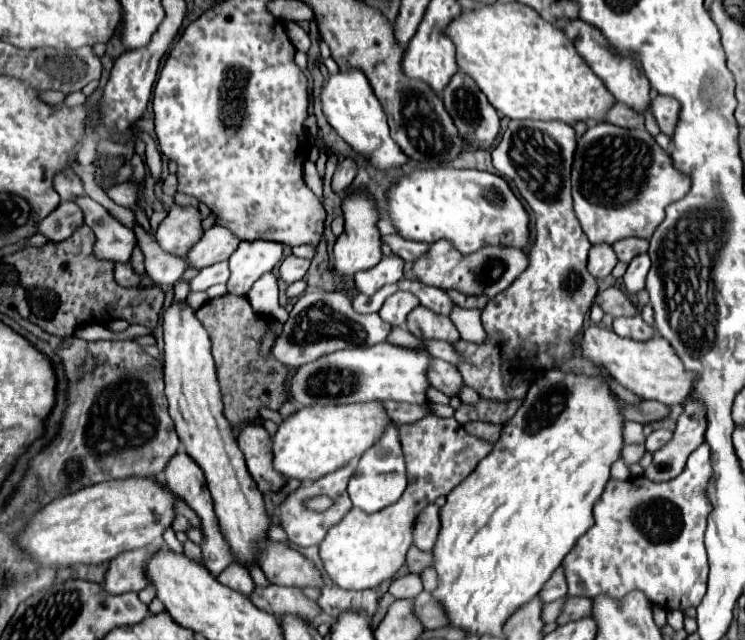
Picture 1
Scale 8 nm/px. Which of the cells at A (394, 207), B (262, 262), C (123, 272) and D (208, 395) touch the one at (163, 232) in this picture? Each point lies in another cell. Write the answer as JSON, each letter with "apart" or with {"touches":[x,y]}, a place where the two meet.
{"A":"apart","B":"apart","C":"apart","D":"apart"}

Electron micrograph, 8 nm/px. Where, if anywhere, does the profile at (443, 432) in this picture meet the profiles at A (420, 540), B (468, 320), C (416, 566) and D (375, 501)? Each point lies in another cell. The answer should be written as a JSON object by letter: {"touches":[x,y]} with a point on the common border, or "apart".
{"A":{"touches":[415,519]},"B":"apart","C":{"touches":[405,556]},"D":{"touches":[406,480]}}

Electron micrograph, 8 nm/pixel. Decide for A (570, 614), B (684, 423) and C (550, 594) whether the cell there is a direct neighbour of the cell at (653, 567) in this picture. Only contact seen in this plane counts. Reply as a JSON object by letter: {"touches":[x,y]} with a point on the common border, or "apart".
{"A":{"touches":[580,596]},"B":{"touches":[679,473]},"C":{"touches":[565,580]}}

